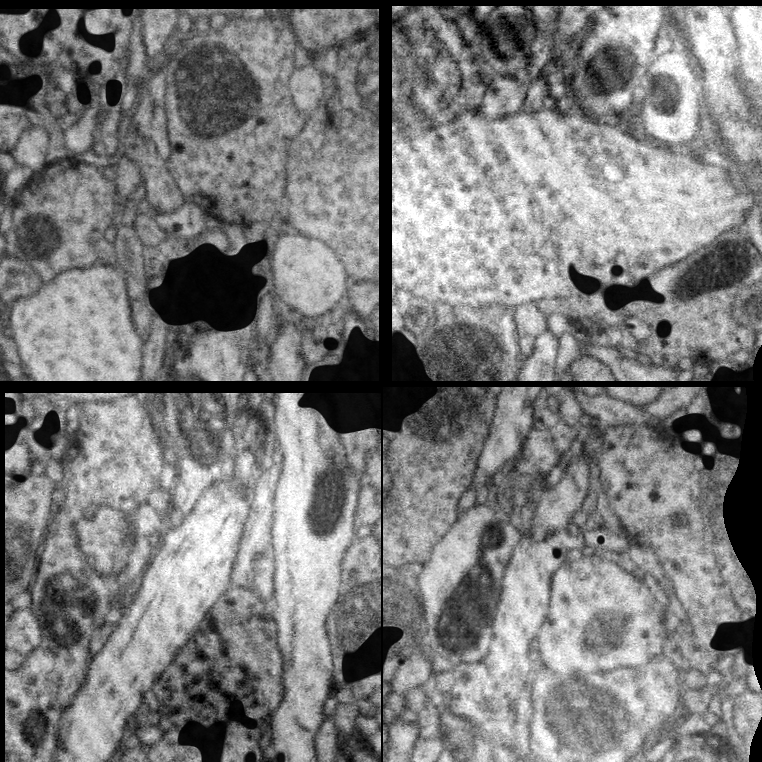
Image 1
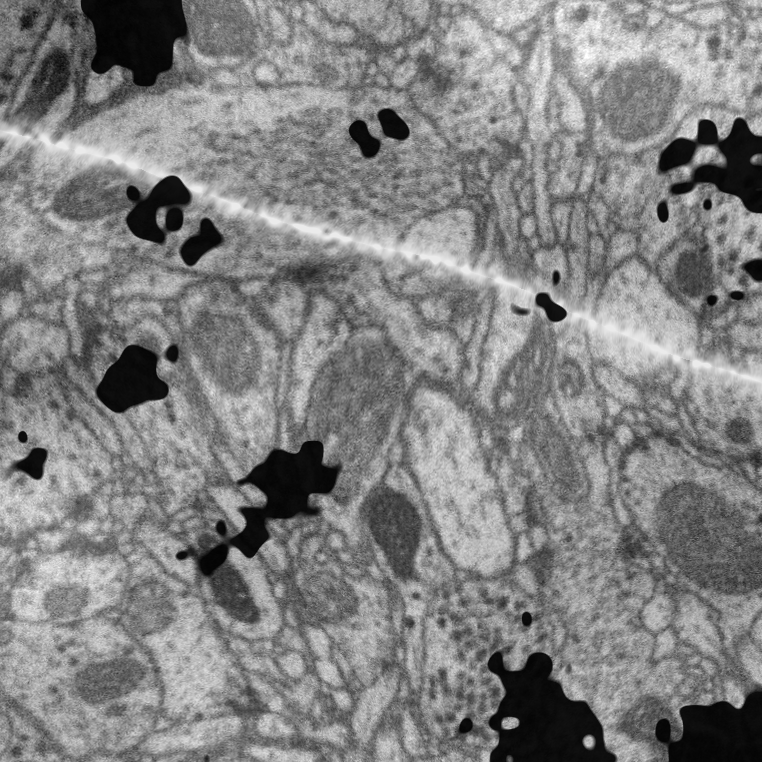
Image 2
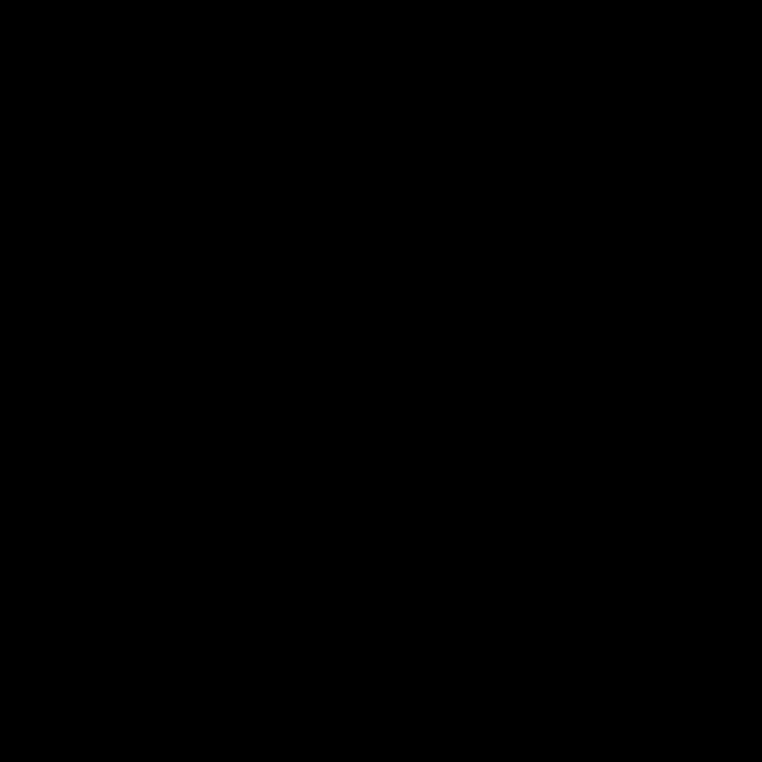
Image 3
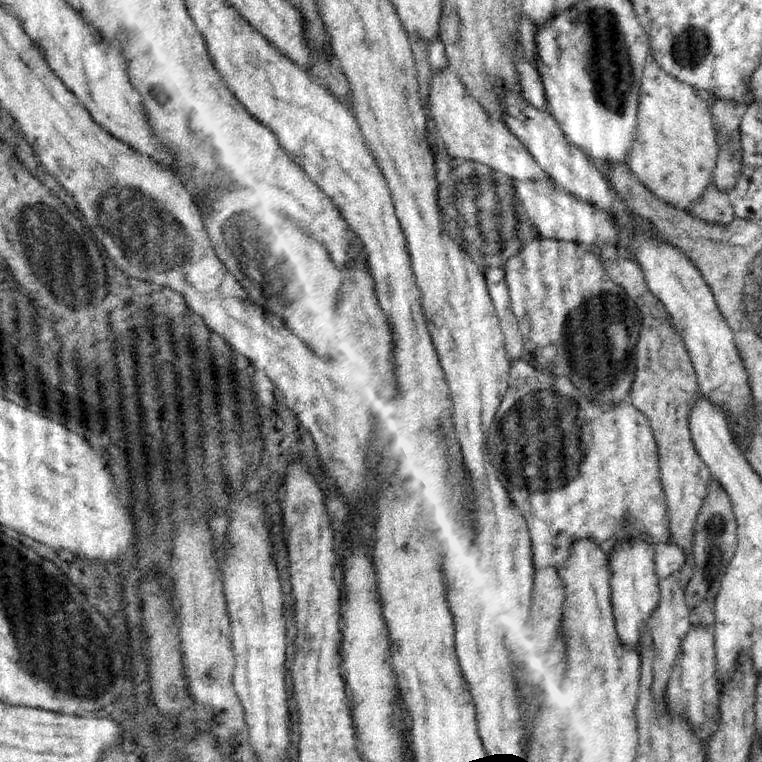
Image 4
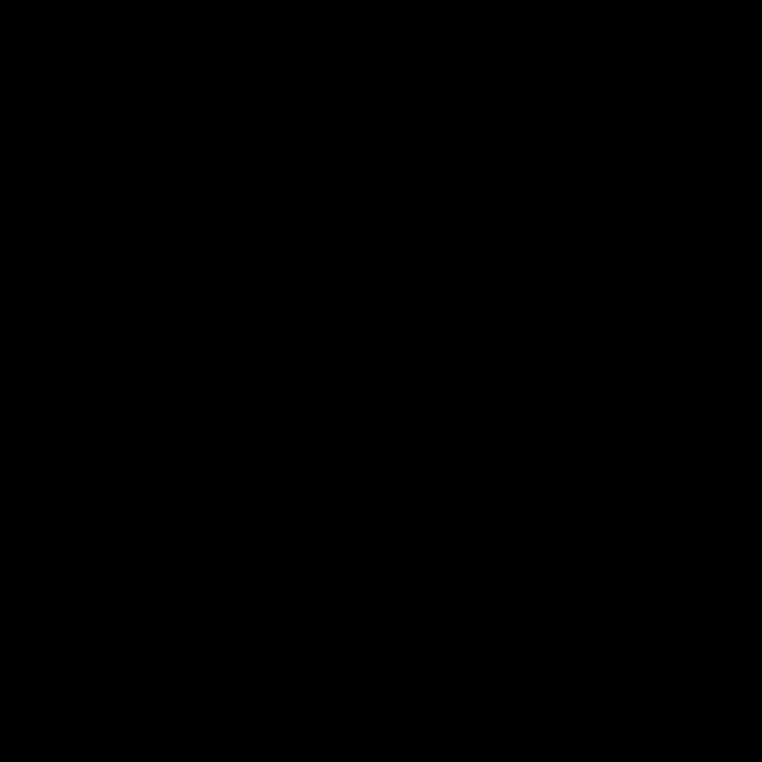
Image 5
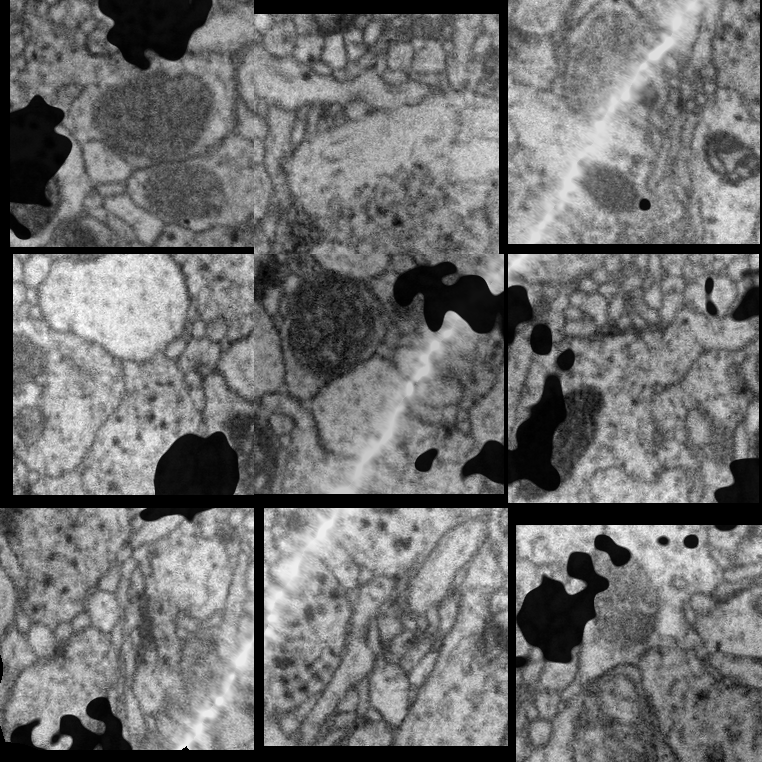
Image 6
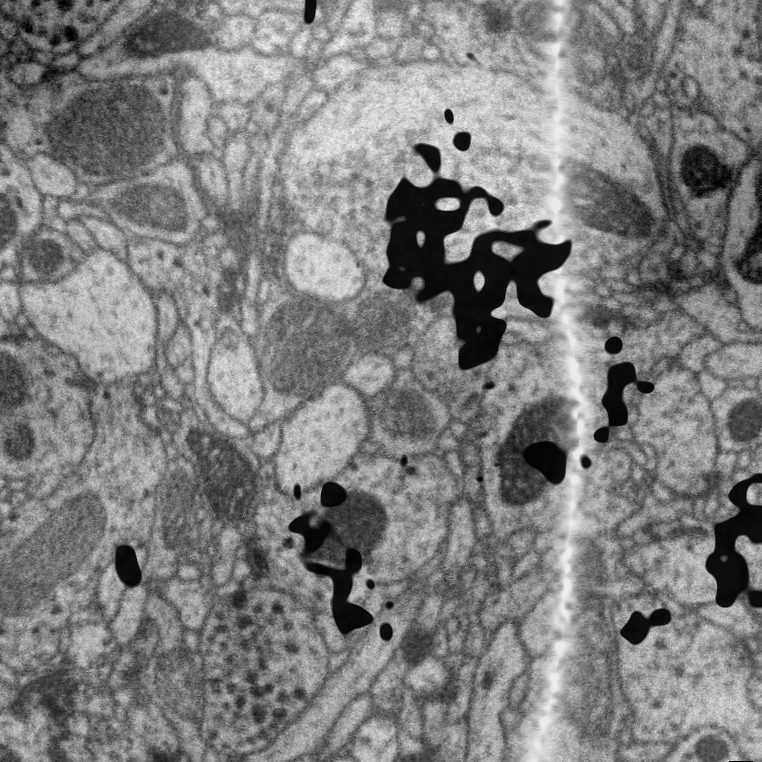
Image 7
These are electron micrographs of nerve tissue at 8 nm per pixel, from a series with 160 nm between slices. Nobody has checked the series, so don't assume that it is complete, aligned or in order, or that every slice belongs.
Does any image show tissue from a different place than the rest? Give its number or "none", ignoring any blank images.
4

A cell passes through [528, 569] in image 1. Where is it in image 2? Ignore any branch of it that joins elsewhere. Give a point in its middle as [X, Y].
[163, 611]

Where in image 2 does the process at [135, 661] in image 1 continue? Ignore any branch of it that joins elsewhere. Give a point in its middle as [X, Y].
[463, 506]

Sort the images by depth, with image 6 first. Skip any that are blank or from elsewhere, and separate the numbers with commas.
6, 7, 2, 1

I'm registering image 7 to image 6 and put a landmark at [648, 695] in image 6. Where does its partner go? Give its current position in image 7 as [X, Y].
[616, 651]

